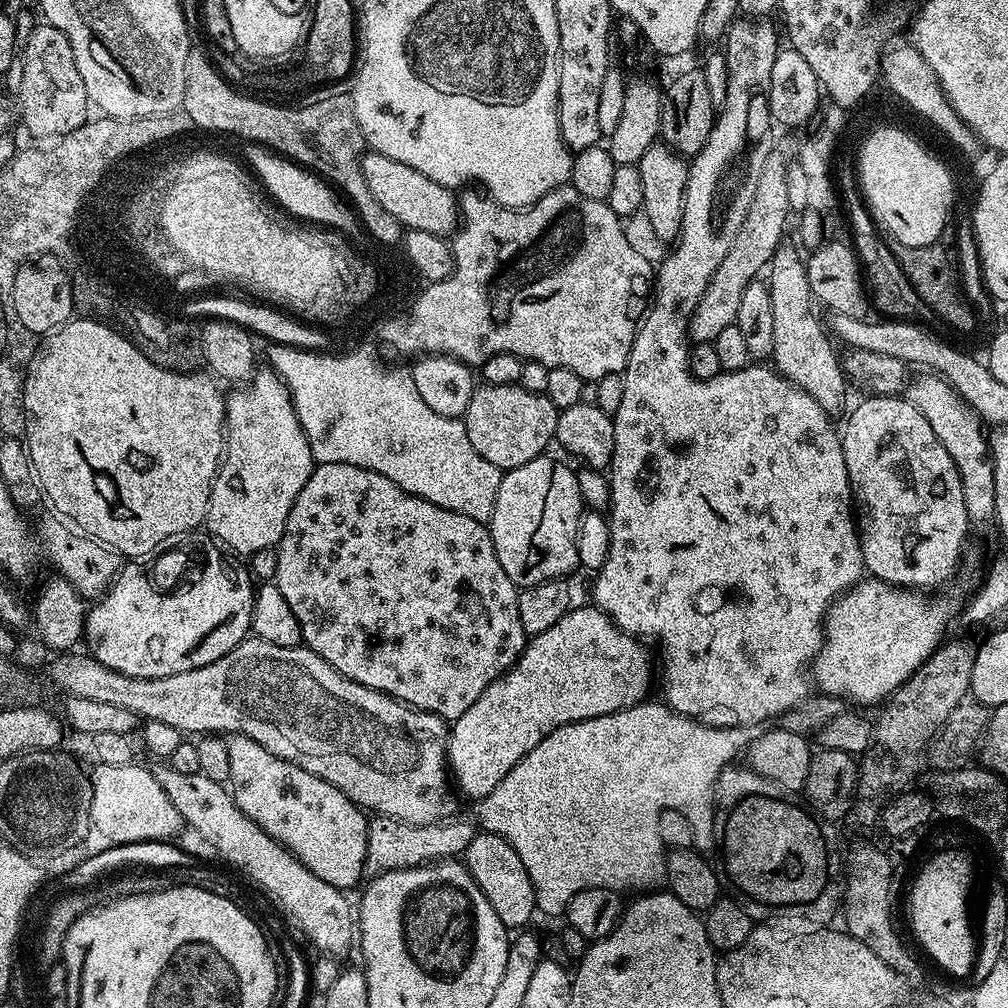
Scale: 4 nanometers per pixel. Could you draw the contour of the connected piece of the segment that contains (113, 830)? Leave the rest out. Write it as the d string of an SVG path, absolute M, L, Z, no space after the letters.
M139 762L122 766L96 764L90 772L88 819L91 827L113 845L140 843L143 840L171 841L172 836L185 827L185 822L174 810L174 802L166 798L166 790L158 786L155 773Z

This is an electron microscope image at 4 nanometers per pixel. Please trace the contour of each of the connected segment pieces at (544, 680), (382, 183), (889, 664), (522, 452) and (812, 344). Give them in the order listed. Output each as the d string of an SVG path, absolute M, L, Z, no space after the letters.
M595 606L573 607L565 616L558 618L550 630L542 630L542 634L531 637L511 668L482 690L478 702L474 702L466 714L451 721L446 764L455 787L457 784L466 795L473 796L473 801L479 802L490 795L510 769L555 728L614 714L641 703L647 697L644 695L652 680L654 684L654 660L648 657L643 647L647 648L637 637L623 632L603 610Z
M365 151L360 158L362 176L366 178L366 186L370 186L370 194L378 198L378 202L405 229L413 232L425 232L445 238L455 233L460 222L460 205L455 191L414 170L414 166L402 166L402 162L394 162L394 158L386 158L386 154Z
M861 578L853 588L848 589L836 599L835 602L828 607L828 612L824 615L824 645L820 647L820 653L810 665L810 676L821 693L838 696L845 701L853 700L856 704L870 704L872 702L882 702L886 700L892 693L896 692L901 686L910 679L921 666L930 658L930 654L940 647L945 639L944 631L948 628L948 623L952 620L952 604L944 596L936 596L940 594L925 594L920 590L911 588L901 588L898 584L887 584L884 580L875 578Z
M481 383L473 387L470 406L462 417L470 443L486 462L494 462L502 470L517 468L545 455L556 438L558 410L543 392L531 392L519 384L494 386Z
M789 242L782 243L770 263L772 277L766 280L770 302L774 306L774 350L770 360L776 363L775 371L779 375L786 377L794 386L806 390L806 394L810 394L814 402L822 406L822 410L836 414L844 404L844 395L850 389L850 384L845 377L841 359L838 356L836 358L836 352L832 349L834 340L825 321L823 324L816 317L818 308L810 290L808 265L805 257L800 257L801 249L797 248Z

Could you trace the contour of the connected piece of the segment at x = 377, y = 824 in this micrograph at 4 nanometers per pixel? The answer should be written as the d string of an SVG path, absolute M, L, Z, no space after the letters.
M379 814L371 817L367 830L365 875L371 878L390 869L413 868L420 864L433 863L439 859L463 855L466 846L475 838L477 829L474 824L472 826L464 820L452 819L428 824L410 824Z

